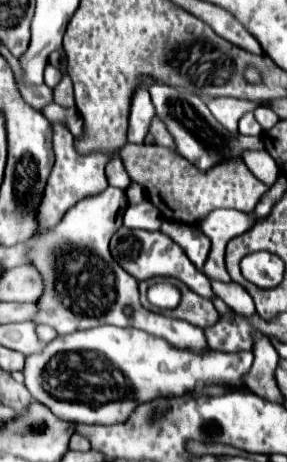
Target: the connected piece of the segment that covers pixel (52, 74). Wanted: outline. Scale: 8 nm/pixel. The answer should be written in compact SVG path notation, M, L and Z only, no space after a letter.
M49 63L49 68L44 70L44 82L50 88L54 88L61 80L62 74L58 68Z

